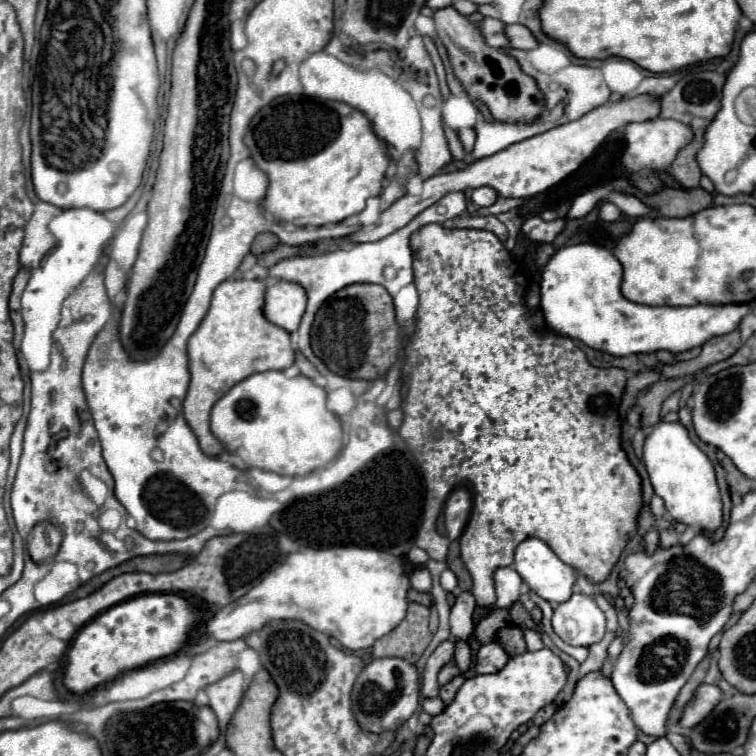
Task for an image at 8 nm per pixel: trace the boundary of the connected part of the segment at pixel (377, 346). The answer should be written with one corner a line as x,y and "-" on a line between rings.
351,284
339,292
335,292
319,308
315,322
313,322
313,330
311,330
311,346
313,346
313,352
333,372
343,374
347,378
375,380
379,376
385,376
387,370
397,362
397,358
393,358
395,352
391,352
391,348
397,348
397,344
399,344
397,330
399,330
399,322
395,318
391,294
383,286
377,286
377,284

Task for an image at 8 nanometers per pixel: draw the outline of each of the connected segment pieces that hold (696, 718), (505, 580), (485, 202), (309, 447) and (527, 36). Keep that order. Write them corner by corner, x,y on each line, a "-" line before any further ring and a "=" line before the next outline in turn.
701,684
695,692
695,698
685,706
685,712
683,712
683,718
679,722
679,726
683,728
693,728
697,726
703,718
707,718
707,714
711,714
711,710
715,708
713,704
713,694
715,694
715,702
721,700
723,692
719,686
713,686
713,684
=
499,568
495,572
495,590
497,590
497,602
495,608
509,610
521,596
523,580
513,568
=
489,186
475,188
471,200
473,200
477,206
491,206
491,204
497,200
497,192
495,192
493,188
489,188
=
279,370
253,374
235,384
211,410
211,430
225,444
231,454
237,454
249,468
269,470
281,476
303,476
329,464
343,442
343,428
339,418
327,410
325,388
313,384
307,376
287,378
=
511,24
505,28
509,40
511,40
511,46
513,48
521,48
521,50
533,50
539,46
537,38
531,34
529,28
521,26
521,24

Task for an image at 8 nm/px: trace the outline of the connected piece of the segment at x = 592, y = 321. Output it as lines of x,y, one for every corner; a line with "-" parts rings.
575,244
565,246
555,252
549,264
543,268
541,276
541,310
545,314
547,326
575,340
581,340
593,350
607,352
611,356
629,356
629,354
649,354
657,350
667,350
673,354
703,346
713,336
723,336
733,332
741,318
749,312
749,304
697,304
691,308
671,308
671,306
645,306
627,300
621,294
623,266
613,256
611,250
595,244

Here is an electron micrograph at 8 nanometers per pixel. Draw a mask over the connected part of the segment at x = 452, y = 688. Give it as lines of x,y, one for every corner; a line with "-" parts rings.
457,676
457,678
453,678
451,682
447,682
443,688
441,688
441,700
445,702
445,706
449,706
451,702
453,702
453,698
455,698
455,694
457,694
457,690
461,688
461,684
465,682
465,678
463,676

